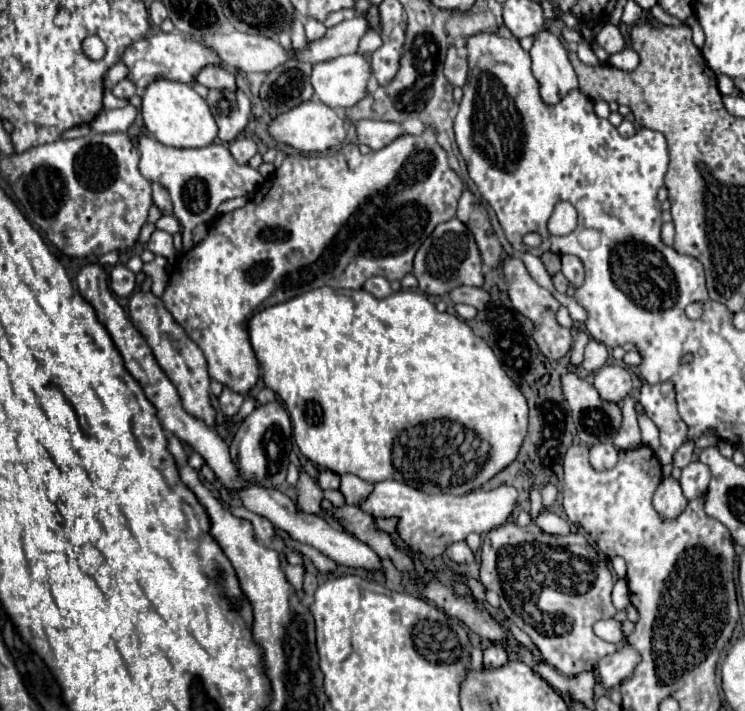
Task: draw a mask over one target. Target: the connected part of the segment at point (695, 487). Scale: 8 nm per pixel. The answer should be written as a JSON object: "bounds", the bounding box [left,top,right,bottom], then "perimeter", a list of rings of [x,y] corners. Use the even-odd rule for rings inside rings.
{"bounds":[680,462,710,500],"perimeter":[[[700,462],[688,464],[682,470],[682,478],[680,478],[680,486],[682,486],[682,492],[684,492],[686,500],[700,498],[708,488],[708,480],[710,480],[708,466],[704,466]]]}

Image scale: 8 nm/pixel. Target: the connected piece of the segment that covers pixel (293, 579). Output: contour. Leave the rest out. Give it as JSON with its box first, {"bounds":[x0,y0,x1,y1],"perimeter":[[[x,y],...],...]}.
{"bounds":[284,564,304,596],"perimeter":[[[288,564],[286,566],[286,570],[284,570],[284,574],[286,574],[286,580],[294,586],[294,590],[302,596],[304,592],[302,592],[302,576],[304,576],[304,566],[292,566],[292,564]]]}

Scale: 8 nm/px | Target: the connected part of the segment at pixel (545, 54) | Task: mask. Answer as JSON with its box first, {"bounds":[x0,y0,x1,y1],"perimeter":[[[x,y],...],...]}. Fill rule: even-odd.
{"bounds":[530,32,578,104],"perimeter":[[[552,32],[536,34],[530,50],[532,72],[540,84],[540,96],[544,104],[558,104],[568,92],[578,88],[576,72],[568,60],[562,42]]]}

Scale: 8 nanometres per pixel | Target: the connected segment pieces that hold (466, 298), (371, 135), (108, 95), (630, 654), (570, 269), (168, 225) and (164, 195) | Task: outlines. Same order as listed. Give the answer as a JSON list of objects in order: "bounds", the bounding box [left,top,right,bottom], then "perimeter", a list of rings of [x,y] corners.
[{"bounds":[450,286,490,310],"perimeter":[[[460,286],[460,288],[454,288],[450,292],[450,300],[452,302],[464,302],[464,304],[470,304],[474,306],[476,310],[484,310],[486,304],[490,302],[490,294],[484,290],[484,288],[472,288],[472,286]]]},{"bounds":[356,120,404,150],"perimeter":[[[356,120],[356,134],[358,134],[358,144],[366,144],[372,150],[380,150],[396,136],[404,134],[400,124],[396,122],[382,122],[382,120]]]},{"bounds":[103,89,128,110],"perimeter":[[[104,89],[104,96],[103,96],[103,110],[110,110],[114,108],[122,108],[128,104],[128,100],[126,98],[116,98],[112,92],[108,89]]]},{"bounds":[596,644,640,688],"perimeter":[[[626,644],[616,654],[610,654],[608,658],[602,658],[598,662],[598,666],[596,666],[596,670],[598,670],[598,682],[604,688],[614,688],[616,684],[620,684],[628,676],[632,676],[634,666],[638,662],[640,662],[640,656],[636,656],[636,652],[632,650],[632,646]]]},{"bounds":[562,254,584,288],"perimeter":[[[564,254],[562,256],[562,274],[566,276],[566,280],[572,288],[580,288],[584,284],[584,264],[582,264],[582,260],[572,256],[572,254]]]},{"bounds":[156,215,181,235],"perimeter":[[[163,215],[156,223],[156,229],[166,231],[172,235],[181,231],[179,221],[173,215]]]},{"bounds":[152,182,172,214],"perimeter":[[[152,182],[152,198],[160,210],[164,210],[166,214],[172,214],[172,200],[168,196],[168,190],[158,182]]]}]

